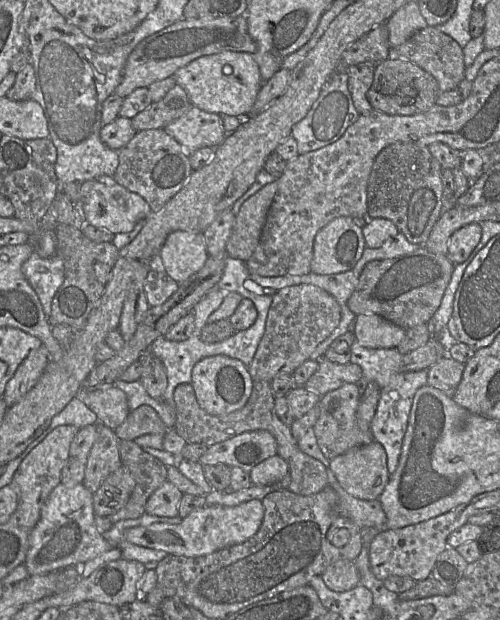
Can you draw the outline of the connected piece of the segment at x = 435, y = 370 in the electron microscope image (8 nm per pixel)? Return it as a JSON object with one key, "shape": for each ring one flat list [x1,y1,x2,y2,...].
{"shape":[[444,356,428,369,427,385,452,398,462,379,464,365]]}

